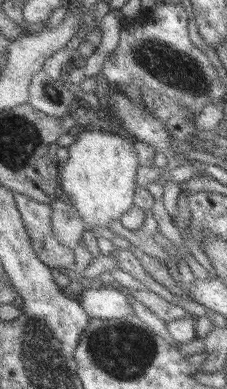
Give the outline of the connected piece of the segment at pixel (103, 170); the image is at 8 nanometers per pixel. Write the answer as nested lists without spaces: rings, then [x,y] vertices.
[[[95,127],[85,129],[77,139],[68,146],[66,162],[58,165],[59,193],[68,195],[68,204],[75,209],[83,222],[85,230],[95,233],[97,227],[106,227],[107,223],[118,219],[121,213],[132,207],[133,191],[135,191],[135,171],[137,171],[137,154],[132,140],[123,133],[115,134]]]

